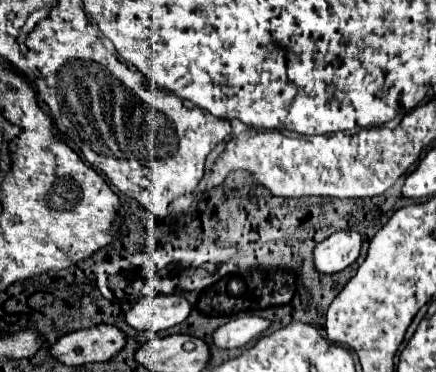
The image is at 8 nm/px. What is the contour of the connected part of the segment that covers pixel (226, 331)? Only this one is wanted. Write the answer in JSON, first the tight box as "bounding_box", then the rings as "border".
{"bounding_box":[213,314,271,348],"border":[[[239,314],[231,318],[225,326],[217,328],[213,334],[213,342],[219,348],[241,348],[247,346],[253,338],[261,336],[271,322],[253,314]]]}

